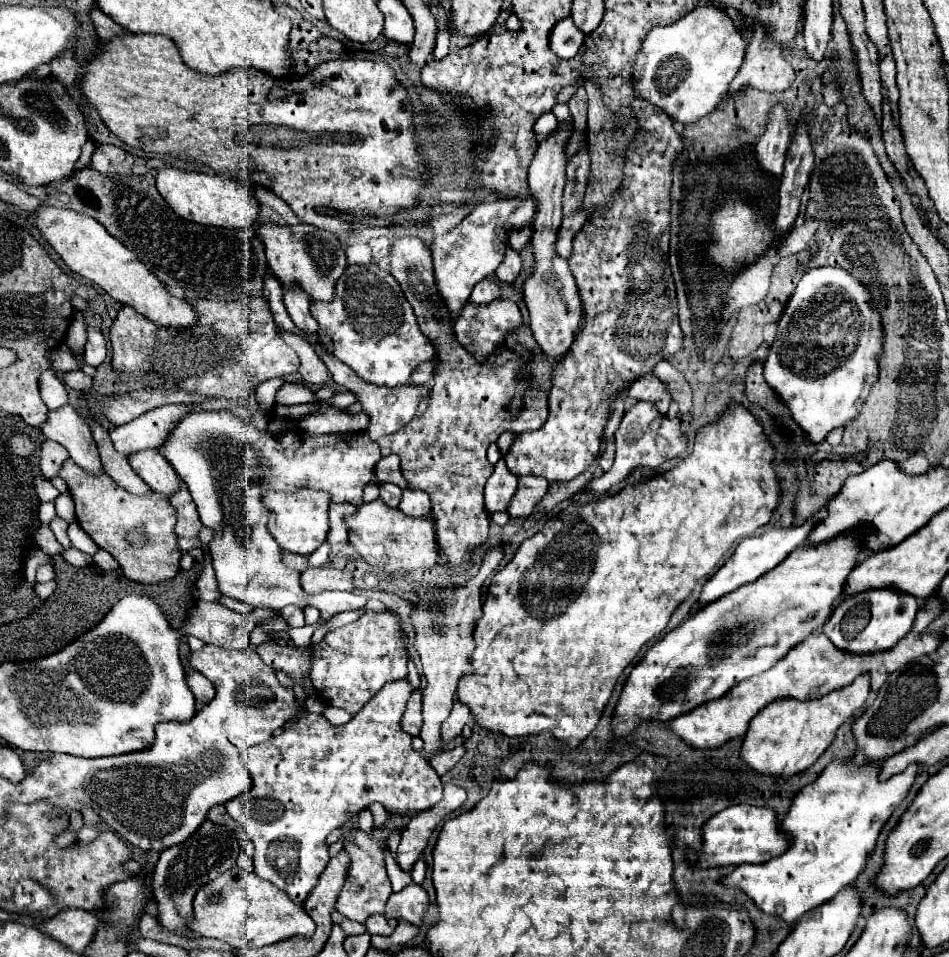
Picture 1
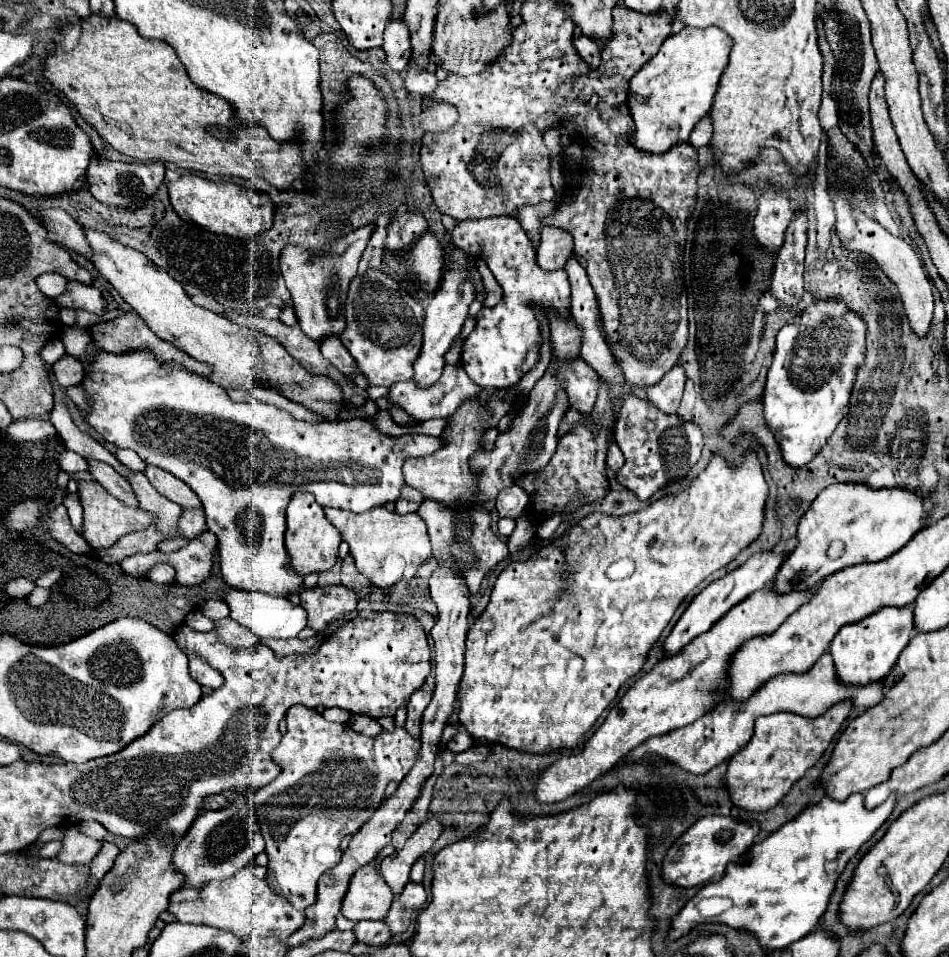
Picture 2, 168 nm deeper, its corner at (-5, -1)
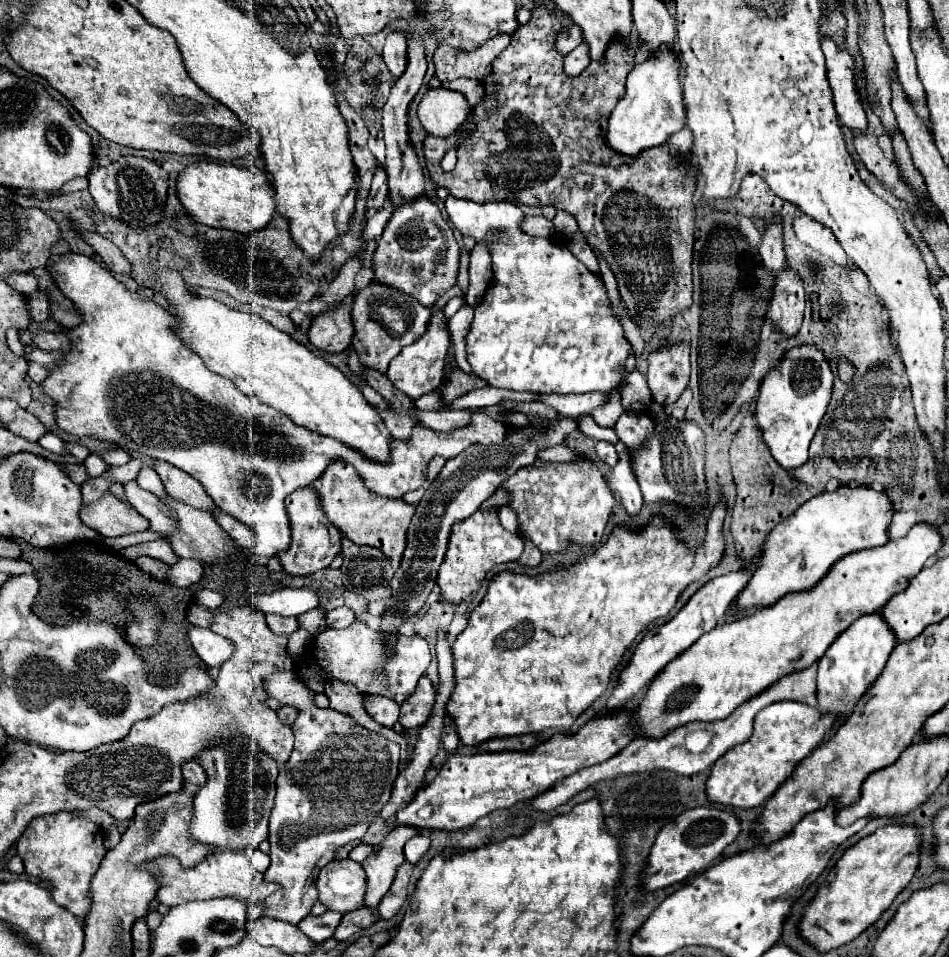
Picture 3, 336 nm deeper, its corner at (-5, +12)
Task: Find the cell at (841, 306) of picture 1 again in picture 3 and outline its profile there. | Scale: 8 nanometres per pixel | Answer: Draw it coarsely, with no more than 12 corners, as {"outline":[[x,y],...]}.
{"outline":[[795,348],[765,374],[755,416],[785,470],[807,462],[831,400],[827,358]]}

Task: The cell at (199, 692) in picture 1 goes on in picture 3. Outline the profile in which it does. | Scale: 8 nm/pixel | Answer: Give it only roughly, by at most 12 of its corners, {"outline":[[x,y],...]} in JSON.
{"outline":[[191,626],[193,650],[209,668],[219,668],[233,654],[227,638]]}

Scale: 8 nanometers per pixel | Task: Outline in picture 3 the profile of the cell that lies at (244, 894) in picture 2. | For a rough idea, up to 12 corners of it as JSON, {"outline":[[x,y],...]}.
{"outline":[[213,852],[193,868],[165,856],[157,900],[233,896],[265,910],[271,884],[243,852]]}

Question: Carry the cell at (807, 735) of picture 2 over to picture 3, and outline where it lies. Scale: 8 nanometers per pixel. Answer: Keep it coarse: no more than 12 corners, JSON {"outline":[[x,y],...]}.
{"outline":[[777,702],[713,764],[711,802],[761,806],[823,742],[835,712]]}

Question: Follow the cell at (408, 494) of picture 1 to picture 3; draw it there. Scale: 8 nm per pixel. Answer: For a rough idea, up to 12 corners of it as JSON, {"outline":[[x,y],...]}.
{"outline":[[497,508],[453,526],[437,586],[447,602],[475,594],[487,572],[523,554]]}

